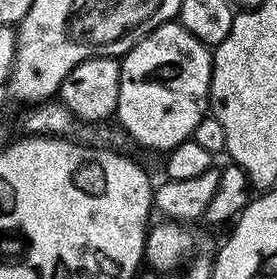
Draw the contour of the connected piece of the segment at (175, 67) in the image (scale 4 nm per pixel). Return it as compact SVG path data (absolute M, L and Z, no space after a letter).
M178 21L164 23L151 31L146 38L139 39L120 59L120 88L115 122L124 126L124 131L140 147L167 153L173 151L182 141L192 138L198 121L206 117L210 107L208 90L212 84L212 51L209 44L198 41Z

